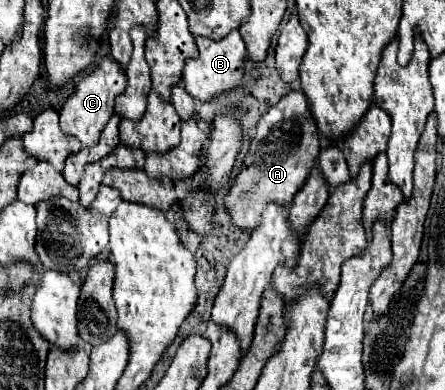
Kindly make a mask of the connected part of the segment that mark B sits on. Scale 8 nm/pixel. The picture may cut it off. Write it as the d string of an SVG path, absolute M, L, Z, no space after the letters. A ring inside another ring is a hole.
M231 31L221 41L213 41L209 37L195 37L195 43L199 47L199 57L187 59L183 69L183 87L187 93L201 101L211 101L215 95L229 91L237 87L243 79L243 67L245 67L245 41L241 39L239 31Z

